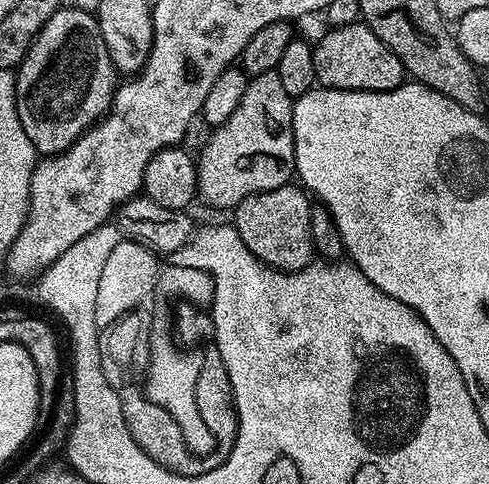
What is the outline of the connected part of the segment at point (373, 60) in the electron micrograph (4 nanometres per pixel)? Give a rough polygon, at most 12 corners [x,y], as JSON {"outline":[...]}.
{"outline":[[361,21],[314,46],[328,90],[395,90],[400,60]]}

